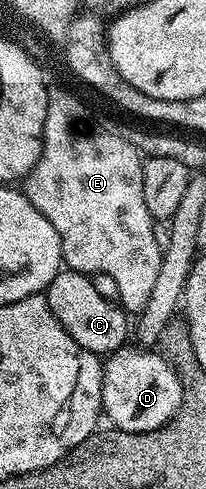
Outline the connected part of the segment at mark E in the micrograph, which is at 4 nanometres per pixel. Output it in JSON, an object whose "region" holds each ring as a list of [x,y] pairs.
{"region":[[[52,88],[47,94],[47,114],[45,115],[45,131],[43,132],[43,150],[37,159],[34,167],[27,172],[25,180],[22,182],[22,192],[47,219],[53,223],[53,231],[61,239],[61,251],[63,252],[63,263],[68,269],[75,269],[78,273],[94,275],[97,273],[108,273],[117,283],[118,302],[127,310],[128,314],[138,315],[149,303],[149,294],[153,291],[153,283],[157,280],[157,271],[161,271],[161,259],[163,250],[161,248],[161,237],[155,234],[157,222],[149,215],[149,207],[145,207],[145,187],[143,186],[143,162],[144,158],[138,149],[130,144],[121,135],[115,133],[114,128],[98,129],[93,122],[87,118],[87,109],[70,93],[67,89]]]}

